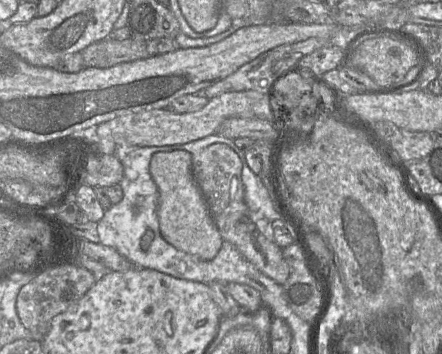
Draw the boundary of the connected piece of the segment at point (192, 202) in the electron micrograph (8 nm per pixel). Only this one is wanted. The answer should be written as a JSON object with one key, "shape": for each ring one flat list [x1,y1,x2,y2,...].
{"shape":[[185,150,155,153,149,170,159,191,157,214,162,237,177,250,203,261,212,260,219,252,223,239,193,177,192,154]]}

